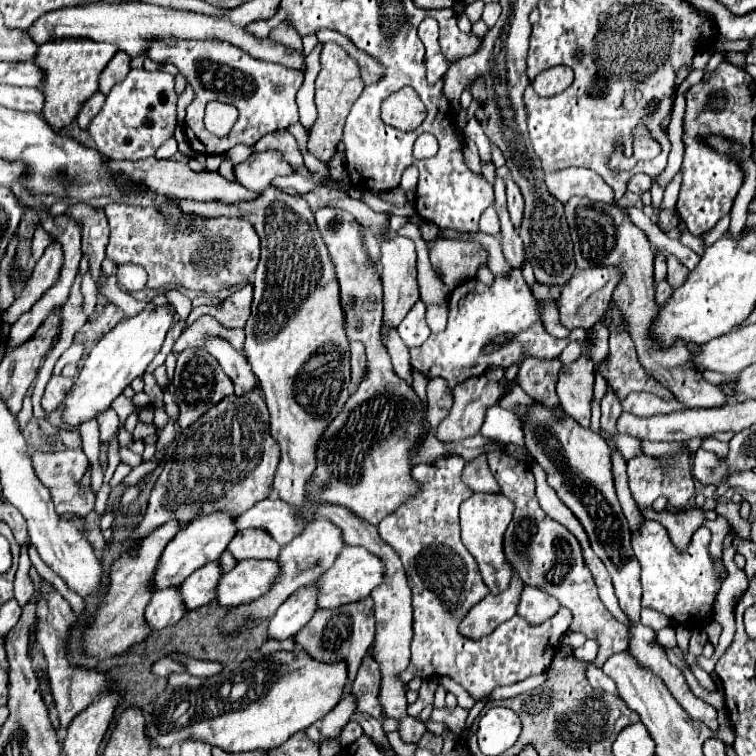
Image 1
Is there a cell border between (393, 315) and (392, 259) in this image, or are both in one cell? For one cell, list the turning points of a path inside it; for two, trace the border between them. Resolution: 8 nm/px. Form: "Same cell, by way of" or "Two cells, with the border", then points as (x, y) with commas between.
Same cell, by way of (390, 287)

